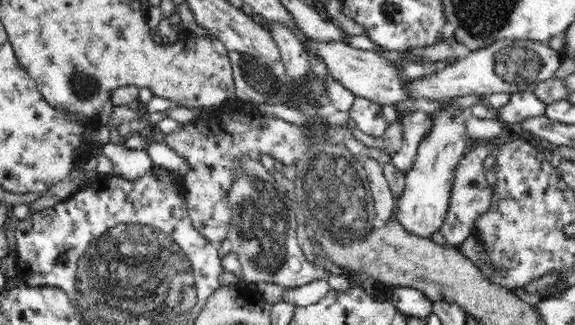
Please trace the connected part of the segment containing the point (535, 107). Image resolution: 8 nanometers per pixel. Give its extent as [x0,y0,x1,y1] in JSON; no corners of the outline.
[495,92,547,124]

